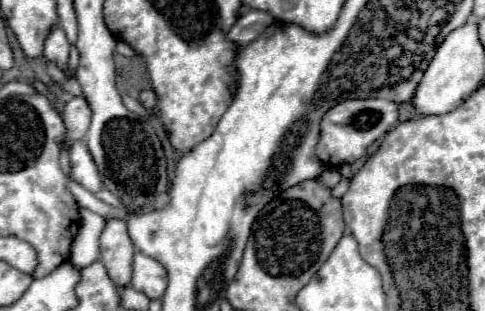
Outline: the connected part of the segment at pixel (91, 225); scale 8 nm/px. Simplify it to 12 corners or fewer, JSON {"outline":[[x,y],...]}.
{"outline":[[81,210],[69,262],[77,268],[99,260],[105,218]]}

